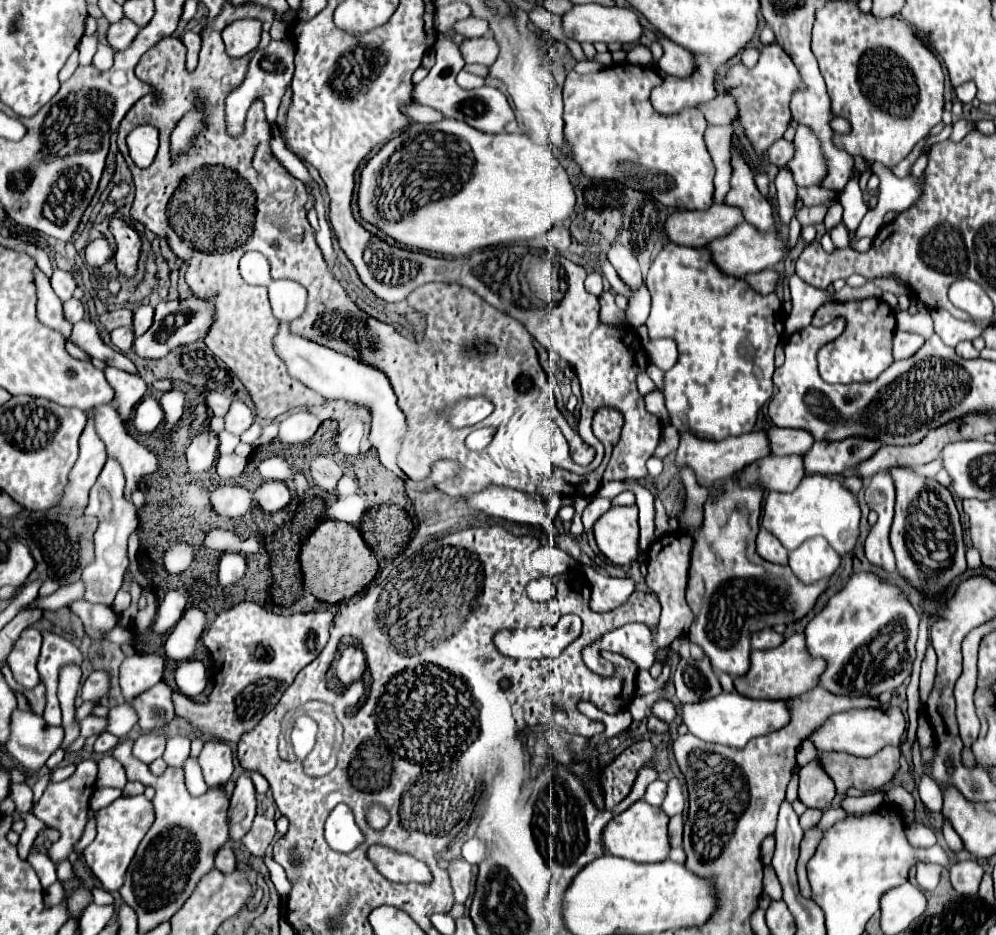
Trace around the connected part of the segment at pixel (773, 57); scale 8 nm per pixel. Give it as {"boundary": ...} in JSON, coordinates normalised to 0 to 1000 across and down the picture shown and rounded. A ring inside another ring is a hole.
{"boundary":[[[771,47],[763,56],[761,68],[751,75],[747,68],[739,68],[731,75],[729,83],[723,88],[721,86],[721,101],[735,101],[739,105],[741,118],[743,118],[743,130],[747,135],[749,145],[753,148],[757,160],[761,165],[767,165],[767,160],[773,158],[781,148],[785,148],[787,139],[791,137],[793,130],[793,101],[803,94],[803,79],[793,64],[793,60],[781,49],[781,47]]]}

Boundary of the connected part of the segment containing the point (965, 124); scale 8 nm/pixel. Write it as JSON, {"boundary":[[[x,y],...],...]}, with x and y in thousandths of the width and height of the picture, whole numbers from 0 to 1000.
{"boundary":[[[966,126],[966,128],[960,128],[960,130],[958,130],[958,141],[956,141],[954,148],[956,148],[958,152],[964,152],[964,150],[966,150],[972,141],[976,141],[978,137],[980,137],[980,130],[976,130],[976,128],[968,128],[968,126]]]}

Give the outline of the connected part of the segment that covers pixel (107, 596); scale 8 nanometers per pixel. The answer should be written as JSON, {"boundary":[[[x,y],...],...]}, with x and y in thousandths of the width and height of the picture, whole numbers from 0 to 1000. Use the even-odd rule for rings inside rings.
{"boundary":[[[108,490],[104,503],[100,505],[96,518],[90,524],[90,537],[84,545],[84,550],[92,550],[98,554],[98,567],[94,571],[94,582],[96,582],[96,599],[84,607],[82,620],[86,622],[86,635],[84,640],[90,644],[100,644],[100,646],[112,646],[114,637],[122,629],[122,616],[124,610],[129,607],[129,595],[127,595],[127,582],[131,571],[139,565],[139,554],[137,554],[137,543],[131,535],[124,530],[124,505],[122,498],[116,490]]]}

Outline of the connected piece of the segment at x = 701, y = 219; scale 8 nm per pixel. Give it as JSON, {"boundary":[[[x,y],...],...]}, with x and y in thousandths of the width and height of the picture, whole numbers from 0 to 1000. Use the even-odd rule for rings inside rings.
{"boundary":[[[715,218],[711,225],[685,225],[669,235],[667,248],[679,261],[711,263],[715,257],[733,250],[747,237],[745,225],[731,218]]]}

